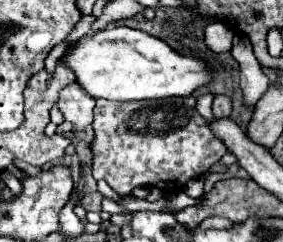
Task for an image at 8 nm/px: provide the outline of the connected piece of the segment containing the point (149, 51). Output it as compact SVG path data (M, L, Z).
M124 25L98 31L96 37L80 39L64 61L74 69L80 87L96 99L140 101L190 97L212 81L212 69L200 57L180 55L162 39Z

